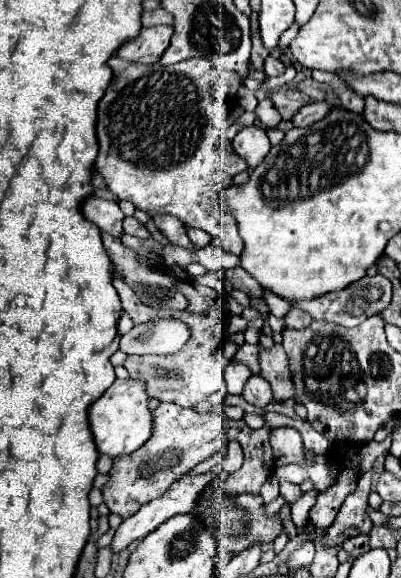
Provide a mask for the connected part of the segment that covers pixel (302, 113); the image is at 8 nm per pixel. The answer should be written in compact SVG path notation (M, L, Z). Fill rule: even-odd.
M325 101L309 103L309 105L301 107L301 109L293 115L291 123L293 123L293 127L307 127L307 125L311 125L311 123L315 123L315 121L321 121L321 119L327 115L329 109L331 109L331 105L325 103Z

